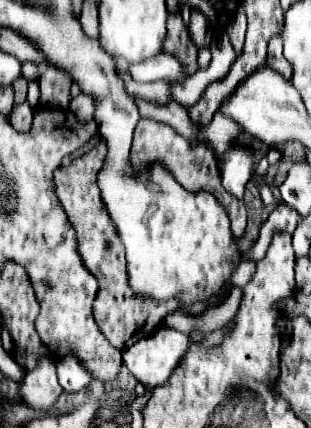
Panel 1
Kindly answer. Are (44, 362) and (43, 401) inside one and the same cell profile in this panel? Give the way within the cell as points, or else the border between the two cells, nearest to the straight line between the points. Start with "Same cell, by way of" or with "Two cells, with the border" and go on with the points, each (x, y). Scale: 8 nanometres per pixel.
Same cell, by way of (43, 382)

